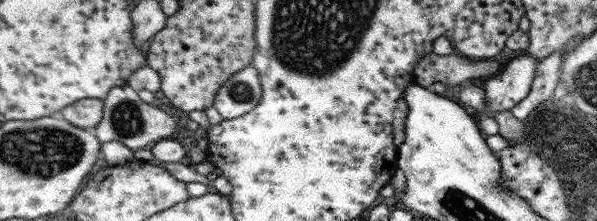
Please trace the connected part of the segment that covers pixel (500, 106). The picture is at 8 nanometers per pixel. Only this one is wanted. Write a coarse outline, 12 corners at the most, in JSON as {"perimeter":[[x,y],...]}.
{"perimeter":[[531,53],[480,82],[487,105],[479,116],[511,111],[525,100],[538,61]]}

